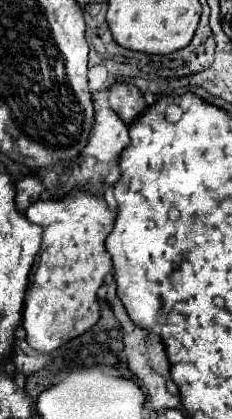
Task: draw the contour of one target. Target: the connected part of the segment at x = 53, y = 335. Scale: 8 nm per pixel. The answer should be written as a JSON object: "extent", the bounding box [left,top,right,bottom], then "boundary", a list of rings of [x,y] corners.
{"extent":[22,189,114,355],"boundary":[[[74,189],[60,201],[40,199],[32,203],[26,209],[26,219],[44,229],[42,247],[46,249],[38,257],[26,291],[22,327],[28,333],[28,345],[40,355],[48,355],[88,331],[100,319],[96,291],[100,289],[104,277],[112,271],[112,259],[104,243],[112,231],[114,213],[108,209],[104,199]]]}

